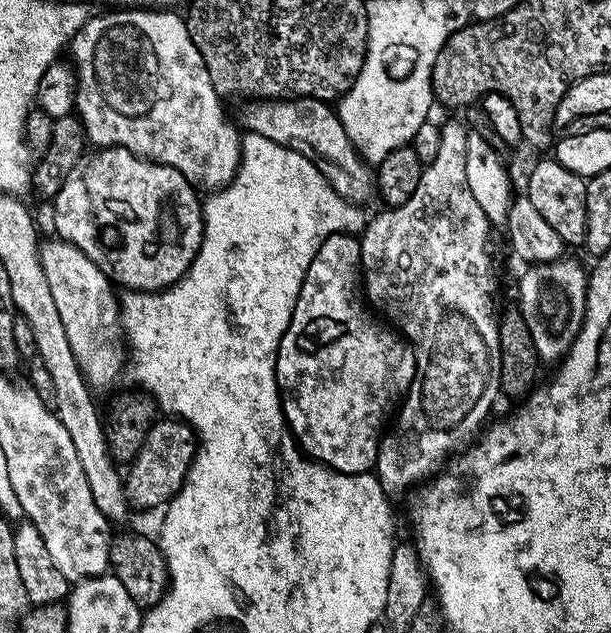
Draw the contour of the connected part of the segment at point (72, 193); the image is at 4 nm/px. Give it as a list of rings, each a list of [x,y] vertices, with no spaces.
[[[98,148],[96,151],[93,151],[93,154],[91,153],[82,156],[81,162],[69,172],[67,179],[63,183],[63,187],[57,193],[56,197],[52,198],[53,225],[57,228],[56,236],[60,240],[79,247],[79,251],[83,251],[83,255],[90,257],[108,275],[110,281],[116,283],[118,286],[125,285],[121,287],[124,287],[126,290],[136,291],[138,293],[155,293],[163,289],[168,289],[170,285],[175,284],[189,270],[189,265],[201,246],[201,236],[203,235],[201,207],[203,201],[200,196],[197,198],[198,190],[180,171],[172,169],[170,165],[160,165],[154,161],[148,161],[146,157],[136,157],[136,155],[126,149]]]

